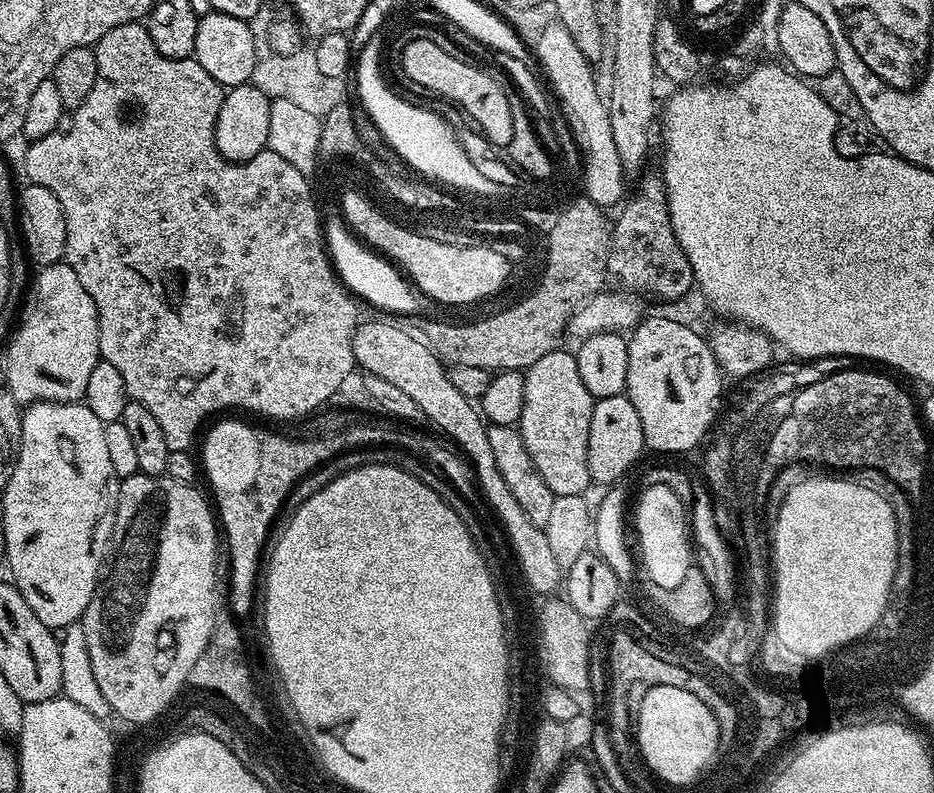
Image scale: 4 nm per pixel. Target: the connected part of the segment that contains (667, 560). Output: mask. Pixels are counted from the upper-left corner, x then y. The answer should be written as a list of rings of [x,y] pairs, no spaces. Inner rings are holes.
[[[650,485],[643,489],[644,493],[640,496],[640,501],[636,504],[636,536],[640,539],[640,552],[638,548],[638,556],[644,559],[644,563],[642,563],[642,568],[646,573],[647,579],[653,580],[658,586],[666,587],[666,588],[675,588],[678,586],[678,582],[682,582],[682,578],[686,578],[686,570],[690,570],[694,566],[694,560],[692,560],[692,552],[694,556],[694,544],[690,539],[690,516],[686,511],[686,504],[679,500],[677,494],[674,494],[673,490],[667,489],[666,486],[660,485]]]

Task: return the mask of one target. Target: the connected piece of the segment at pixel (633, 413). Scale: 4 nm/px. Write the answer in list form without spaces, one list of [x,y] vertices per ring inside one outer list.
[[[624,394],[596,400],[592,405],[588,439],[588,465],[593,481],[603,486],[623,481],[620,479],[631,470],[632,463],[645,452],[642,422],[638,422],[638,410],[634,410],[634,402],[630,402]]]

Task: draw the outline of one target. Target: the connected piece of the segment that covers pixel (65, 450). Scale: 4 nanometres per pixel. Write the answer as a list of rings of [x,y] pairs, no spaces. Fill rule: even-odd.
[[[41,400],[39,404],[27,405],[20,418],[20,449],[16,455],[16,465],[10,474],[8,485],[2,489],[2,496],[4,496],[4,552],[8,555],[8,566],[12,574],[11,581],[19,589],[26,602],[30,603],[31,610],[41,619],[42,624],[53,630],[63,630],[69,625],[77,623],[83,617],[96,585],[99,584],[106,557],[110,552],[112,531],[116,521],[118,487],[113,486],[114,477],[106,447],[104,426],[105,421],[100,420],[98,414],[94,414],[94,410],[90,410],[83,402],[55,404],[52,400]]]

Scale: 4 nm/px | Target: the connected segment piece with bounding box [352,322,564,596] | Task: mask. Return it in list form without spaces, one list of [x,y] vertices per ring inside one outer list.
[[[376,322],[364,325],[352,336],[352,349],[357,365],[367,374],[384,378],[387,382],[402,388],[412,396],[424,410],[428,422],[442,428],[441,433],[448,437],[465,456],[473,468],[481,497],[496,514],[501,529],[506,535],[509,549],[513,550],[522,574],[529,586],[545,596],[553,595],[557,587],[561,587],[564,576],[557,556],[550,547],[550,540],[544,529],[535,526],[522,506],[510,494],[506,480],[502,478],[498,462],[495,461],[494,450],[491,449],[488,434],[489,427],[483,415],[477,410],[473,401],[455,389],[453,380],[443,361],[440,361],[424,344],[414,339],[405,327],[384,326]]]

